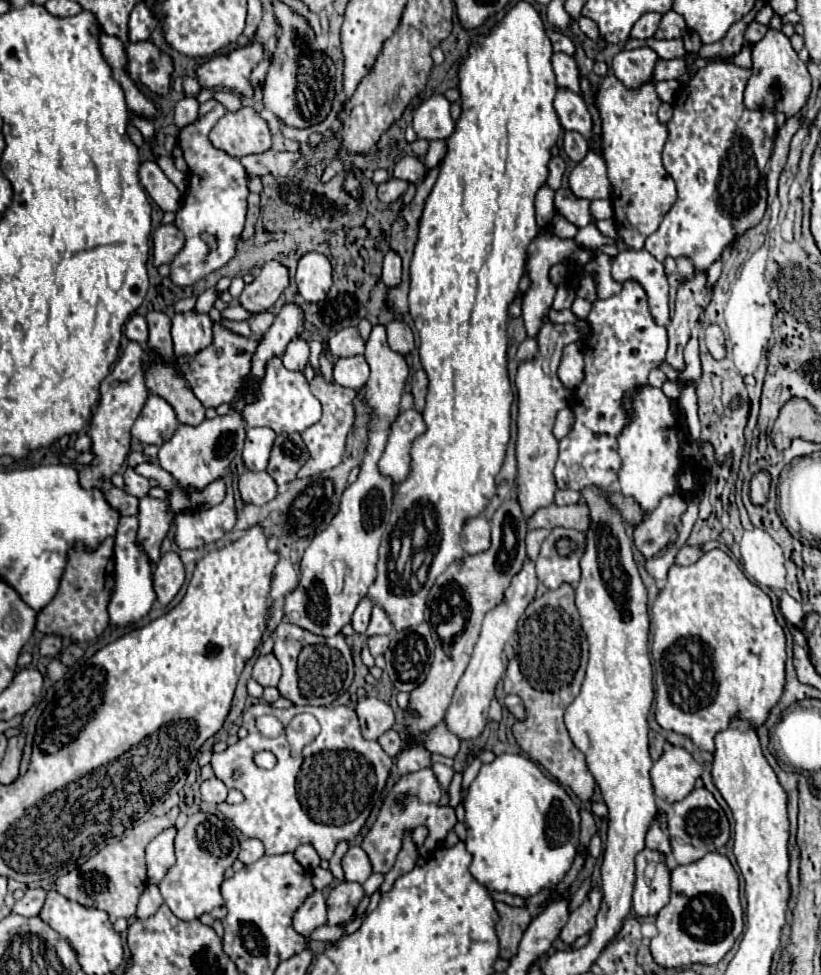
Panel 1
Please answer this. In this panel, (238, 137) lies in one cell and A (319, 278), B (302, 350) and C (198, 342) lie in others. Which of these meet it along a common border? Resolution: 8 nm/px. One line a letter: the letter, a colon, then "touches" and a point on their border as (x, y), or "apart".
A: apart
B: apart
C: apart

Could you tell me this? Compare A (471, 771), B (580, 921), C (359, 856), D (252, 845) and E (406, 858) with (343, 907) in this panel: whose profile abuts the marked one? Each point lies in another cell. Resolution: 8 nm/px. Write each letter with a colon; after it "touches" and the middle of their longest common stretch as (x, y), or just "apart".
A: apart
B: apart
C: touches (353, 881)
D: apart
E: apart

